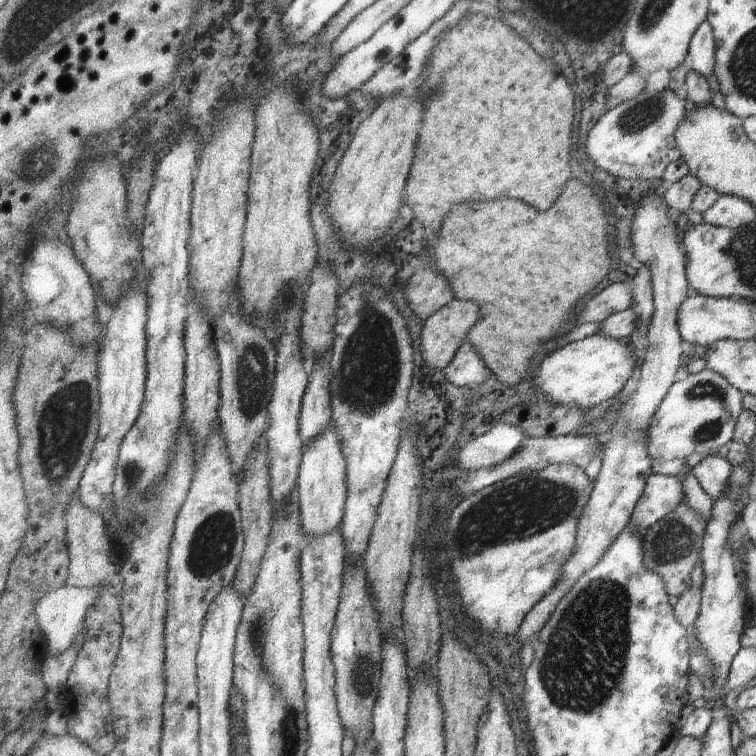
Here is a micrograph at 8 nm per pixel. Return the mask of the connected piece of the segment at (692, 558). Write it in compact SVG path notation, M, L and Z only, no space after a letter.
M683 500L668 515L643 532L643 563L663 579L664 589L669 596L678 597L691 586L690 574L699 562L705 525L706 520Z

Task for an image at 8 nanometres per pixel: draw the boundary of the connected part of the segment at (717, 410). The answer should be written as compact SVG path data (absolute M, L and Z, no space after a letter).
M709 369L685 376L673 381L663 400L657 405L656 412L648 424L647 451L652 460L672 461L684 459L689 454L707 455L709 450L725 446L731 439L735 421L742 408L742 392L733 388L724 378Z

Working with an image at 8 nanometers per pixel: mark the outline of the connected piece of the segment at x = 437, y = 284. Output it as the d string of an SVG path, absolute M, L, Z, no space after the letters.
M429 266L411 275L405 287L404 297L409 308L423 324L454 299L454 292L449 279L433 266Z

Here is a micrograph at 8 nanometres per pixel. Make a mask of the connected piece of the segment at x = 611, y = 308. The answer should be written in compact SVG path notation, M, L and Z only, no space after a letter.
M616 282L605 287L599 294L596 294L581 312L581 318L575 325L583 323L601 324L616 312L624 311L628 308L631 298L630 282Z

